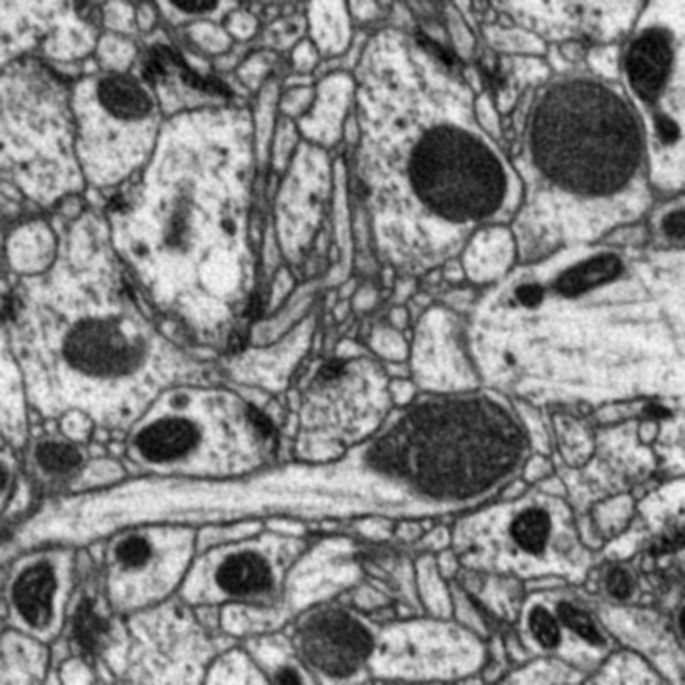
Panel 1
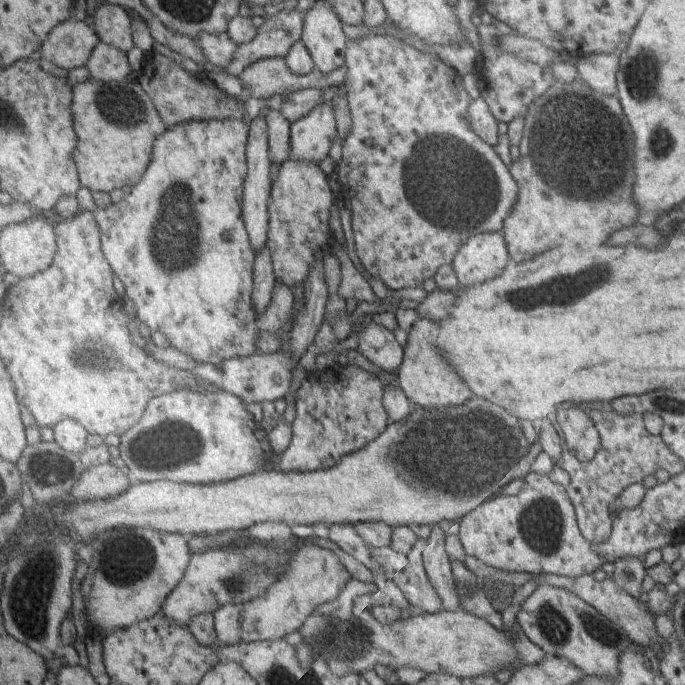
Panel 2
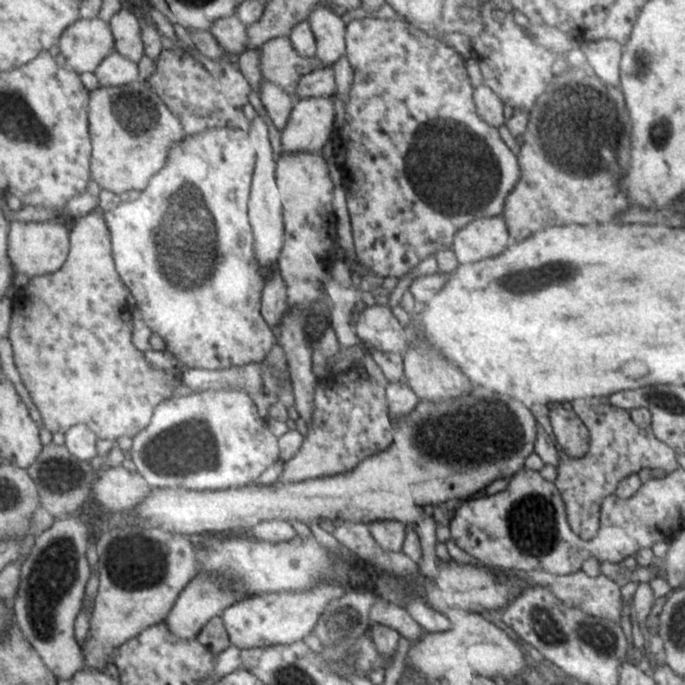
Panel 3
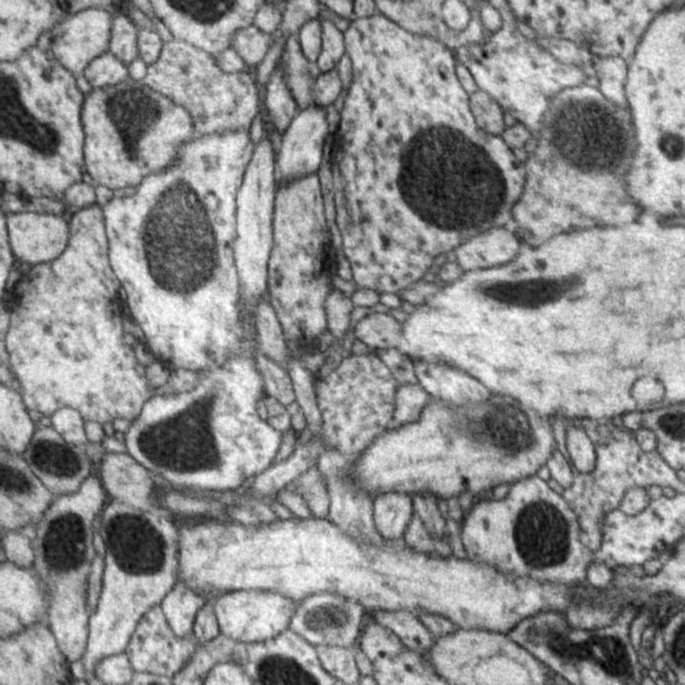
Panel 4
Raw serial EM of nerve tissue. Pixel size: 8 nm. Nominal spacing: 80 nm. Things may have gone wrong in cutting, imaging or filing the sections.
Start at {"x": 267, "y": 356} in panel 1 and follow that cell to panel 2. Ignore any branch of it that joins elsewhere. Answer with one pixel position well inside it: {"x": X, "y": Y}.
{"x": 265, "y": 377}

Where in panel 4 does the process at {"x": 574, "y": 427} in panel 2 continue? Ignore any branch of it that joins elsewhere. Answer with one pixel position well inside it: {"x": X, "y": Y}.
{"x": 583, "y": 451}

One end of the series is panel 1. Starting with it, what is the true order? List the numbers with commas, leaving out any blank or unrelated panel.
1, 2, 3, 4

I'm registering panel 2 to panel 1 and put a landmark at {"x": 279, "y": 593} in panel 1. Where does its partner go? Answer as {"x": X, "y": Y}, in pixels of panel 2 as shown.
{"x": 273, "y": 600}

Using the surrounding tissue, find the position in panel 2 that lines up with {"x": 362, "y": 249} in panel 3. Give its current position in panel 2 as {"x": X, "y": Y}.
{"x": 360, "y": 266}

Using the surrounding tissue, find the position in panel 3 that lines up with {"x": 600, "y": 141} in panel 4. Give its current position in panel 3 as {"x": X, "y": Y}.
{"x": 589, "y": 133}

